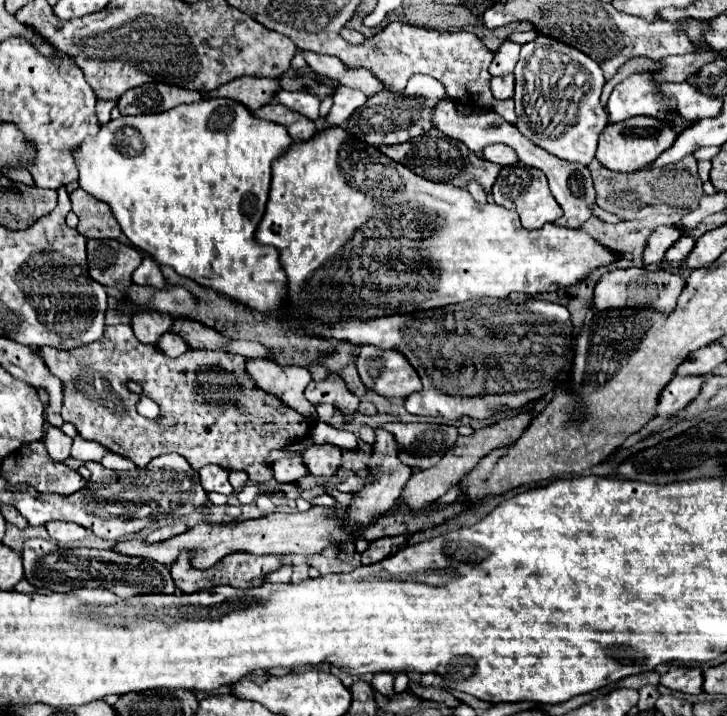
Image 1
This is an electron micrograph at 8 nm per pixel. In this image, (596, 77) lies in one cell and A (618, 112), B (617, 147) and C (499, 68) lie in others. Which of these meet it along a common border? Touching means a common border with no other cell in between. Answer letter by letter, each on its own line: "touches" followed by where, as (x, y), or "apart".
A: touches (607, 115)
B: touches (599, 139)
C: touches (518, 59)

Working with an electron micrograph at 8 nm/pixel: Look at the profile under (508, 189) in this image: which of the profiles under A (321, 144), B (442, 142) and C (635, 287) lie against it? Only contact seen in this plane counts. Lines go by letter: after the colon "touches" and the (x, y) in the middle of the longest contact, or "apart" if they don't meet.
A: touches (519, 218)
B: touches (496, 178)
C: apart

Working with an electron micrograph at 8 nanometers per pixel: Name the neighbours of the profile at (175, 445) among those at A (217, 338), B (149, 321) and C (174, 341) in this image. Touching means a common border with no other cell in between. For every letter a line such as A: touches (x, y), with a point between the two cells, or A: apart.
A: touches (207, 349)
B: touches (138, 338)
C: touches (167, 354)

